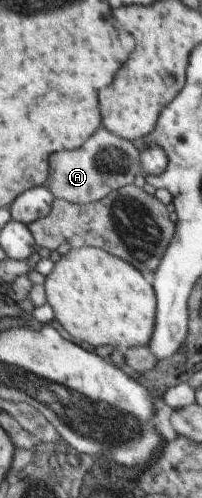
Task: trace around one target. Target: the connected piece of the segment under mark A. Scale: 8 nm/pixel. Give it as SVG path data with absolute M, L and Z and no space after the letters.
M99 129L91 135L81 149L77 151L61 151L49 157L51 173L46 186L53 197L69 203L87 205L103 199L112 191L133 184L135 176L143 174L139 161L138 147L127 139L111 135L107 129Z

